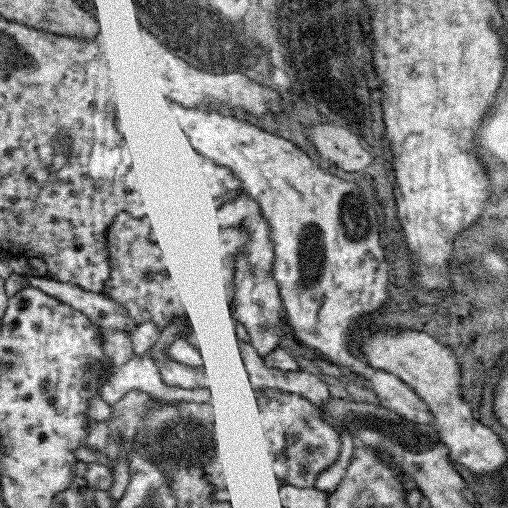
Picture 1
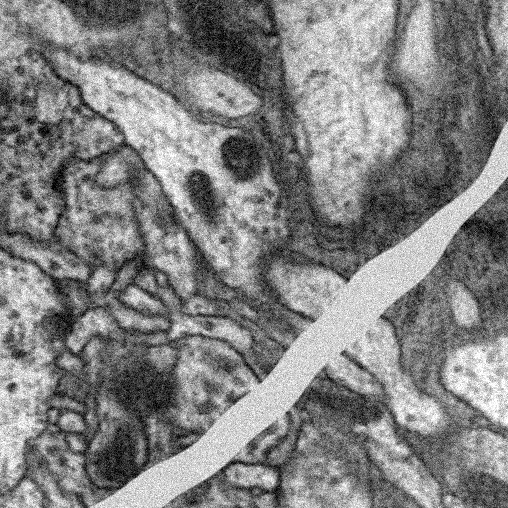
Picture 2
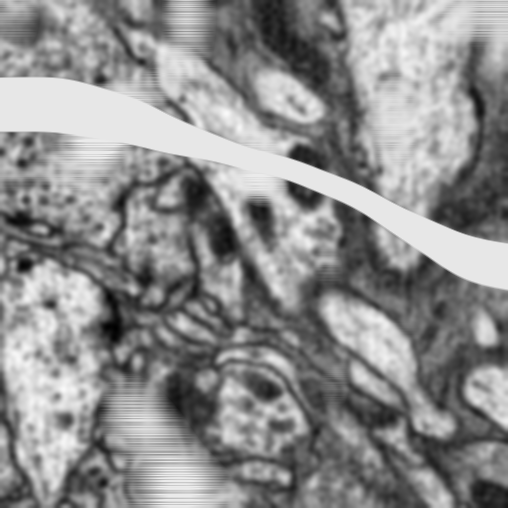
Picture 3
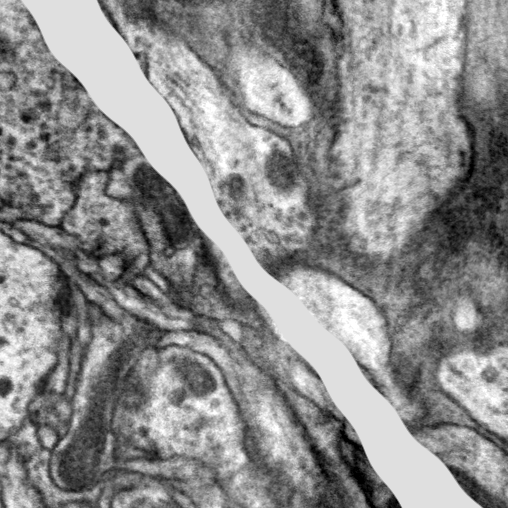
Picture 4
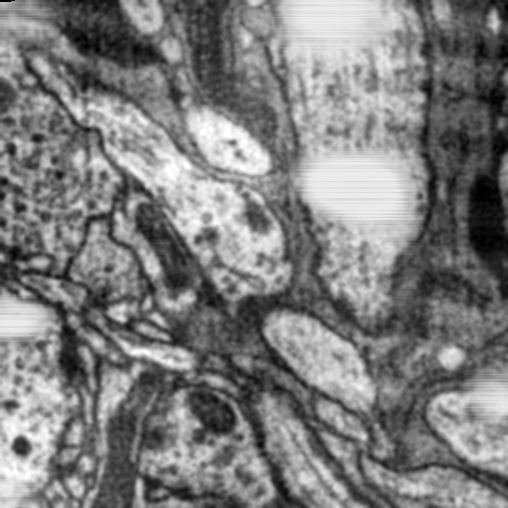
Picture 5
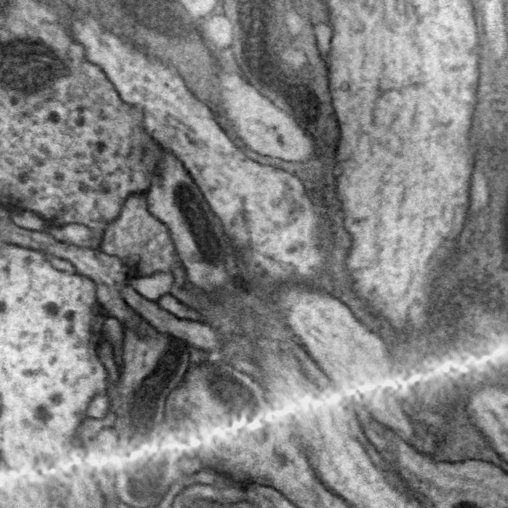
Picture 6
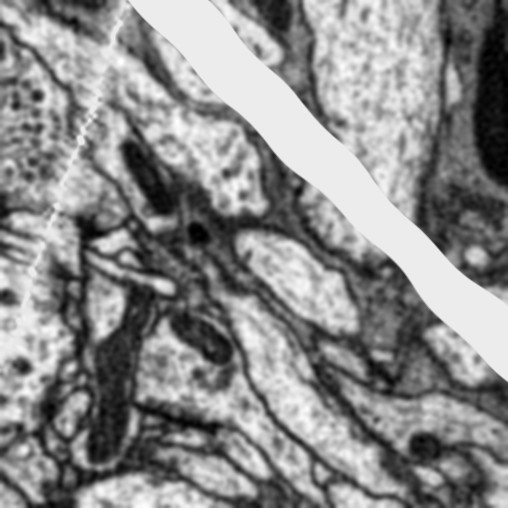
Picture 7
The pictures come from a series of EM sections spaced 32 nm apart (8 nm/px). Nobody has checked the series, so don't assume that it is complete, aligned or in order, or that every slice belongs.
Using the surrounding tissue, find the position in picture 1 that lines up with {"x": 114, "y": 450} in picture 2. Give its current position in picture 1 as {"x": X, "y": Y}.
{"x": 142, "y": 507}

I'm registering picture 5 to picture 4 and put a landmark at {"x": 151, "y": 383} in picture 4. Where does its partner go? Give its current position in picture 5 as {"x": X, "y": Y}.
{"x": 172, "y": 424}

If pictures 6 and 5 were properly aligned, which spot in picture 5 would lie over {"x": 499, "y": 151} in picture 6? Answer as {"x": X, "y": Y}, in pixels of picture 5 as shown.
{"x": 457, "y": 150}

